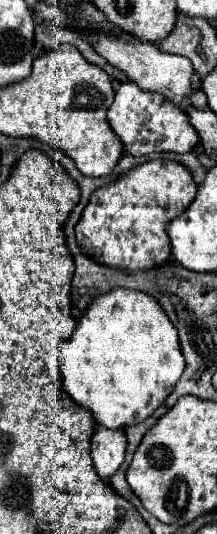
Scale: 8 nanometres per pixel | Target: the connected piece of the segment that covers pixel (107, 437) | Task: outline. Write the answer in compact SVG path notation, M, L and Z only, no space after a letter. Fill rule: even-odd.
M96 425L96 431L90 441L90 455L98 475L106 481L124 461L126 435L122 429L108 429Z

